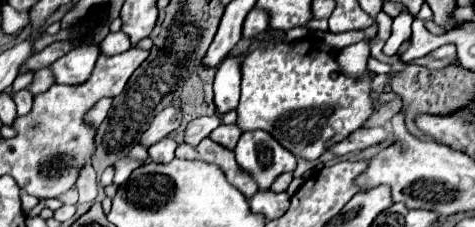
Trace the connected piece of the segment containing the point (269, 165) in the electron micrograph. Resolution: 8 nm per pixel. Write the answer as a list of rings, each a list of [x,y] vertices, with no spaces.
[[[263,130],[241,134],[235,156],[243,172],[257,182],[259,190],[269,190],[277,176],[293,172],[297,166],[297,158]]]

